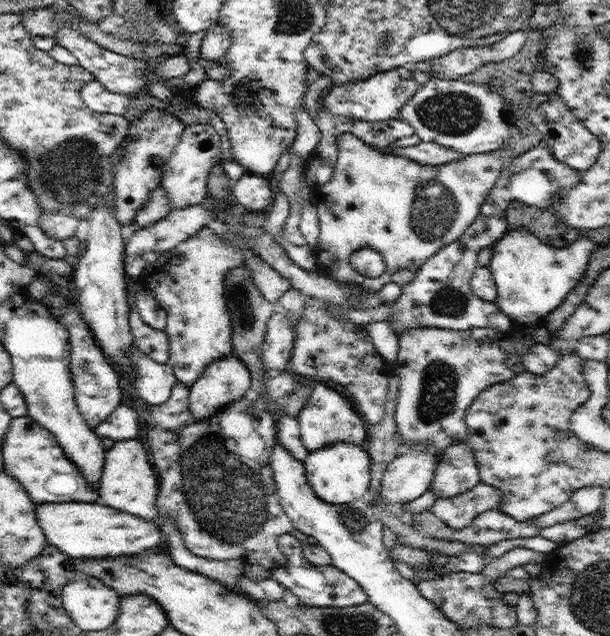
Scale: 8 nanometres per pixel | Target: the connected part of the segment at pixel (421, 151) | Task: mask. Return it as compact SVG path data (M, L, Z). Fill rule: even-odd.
M422 141L418 145L410 147L393 146L386 152L416 160L421 164L436 166L446 165L446 163L452 163L452 161L460 161L460 159L464 159L467 156L462 152L452 150L437 143Z

